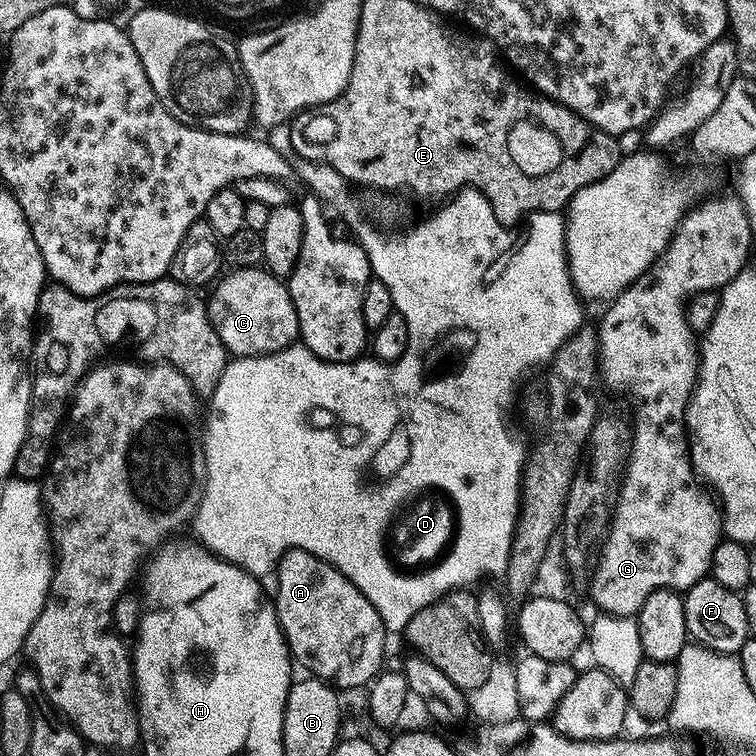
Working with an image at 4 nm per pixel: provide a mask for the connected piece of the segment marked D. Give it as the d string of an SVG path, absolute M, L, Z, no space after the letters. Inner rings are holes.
M433 483L416 487L408 496L396 499L386 515L385 529L381 531L382 546L397 565L405 564L400 565L405 569L416 570L425 562L445 560L459 545L462 510L448 488Z

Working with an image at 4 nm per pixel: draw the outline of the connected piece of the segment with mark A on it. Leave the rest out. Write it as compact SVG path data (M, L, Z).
M292 548L274 569L276 576L276 617L288 641L288 651L295 663L309 668L313 677L331 682L337 689L363 688L376 680L384 660L384 619L374 606L332 564L301 548Z

